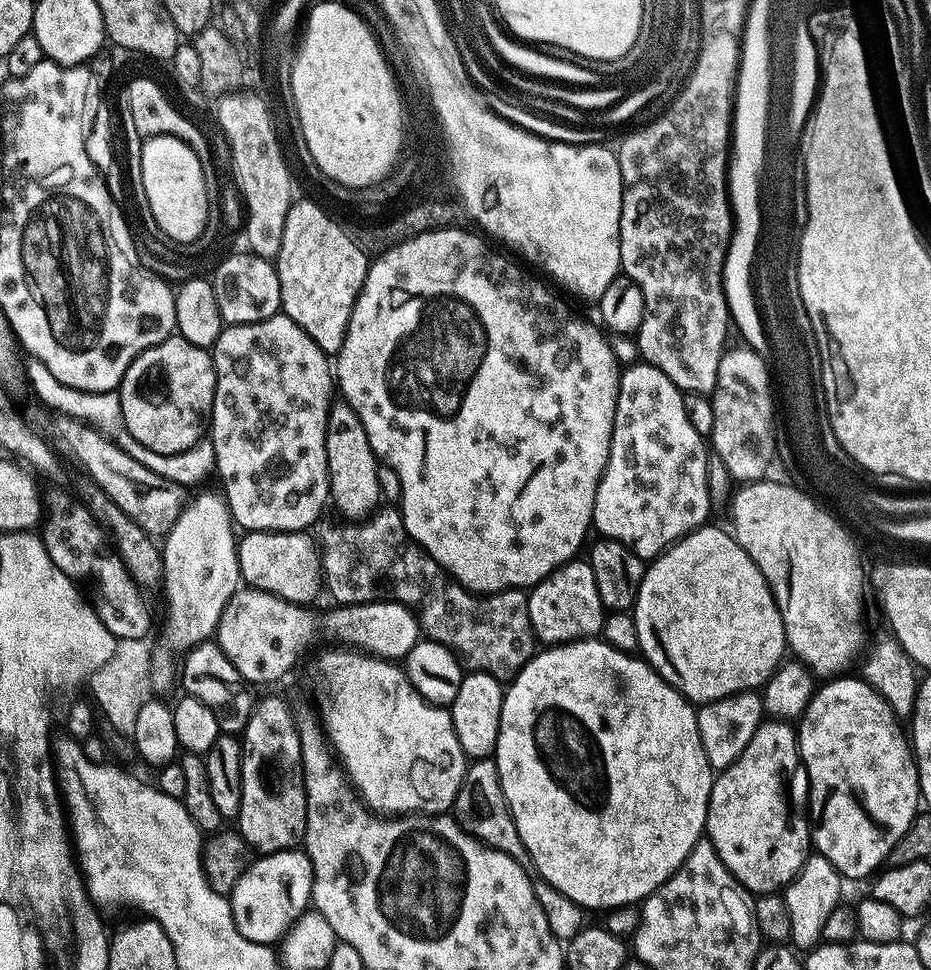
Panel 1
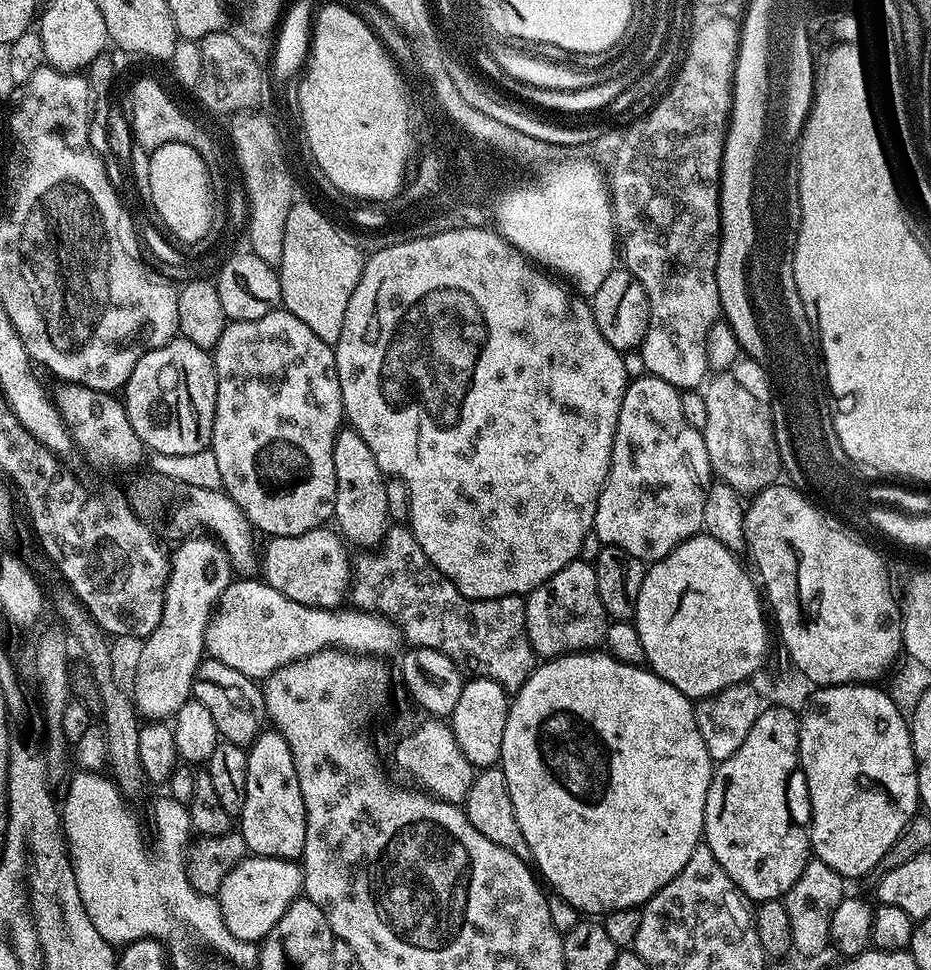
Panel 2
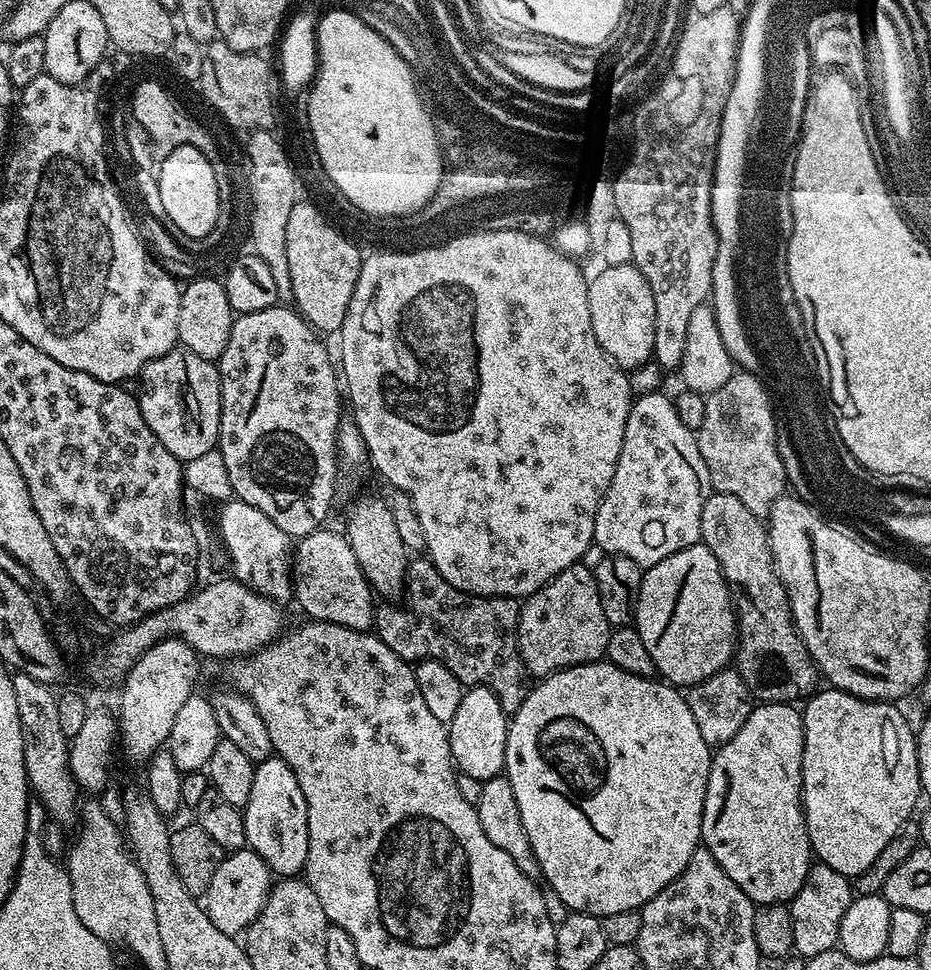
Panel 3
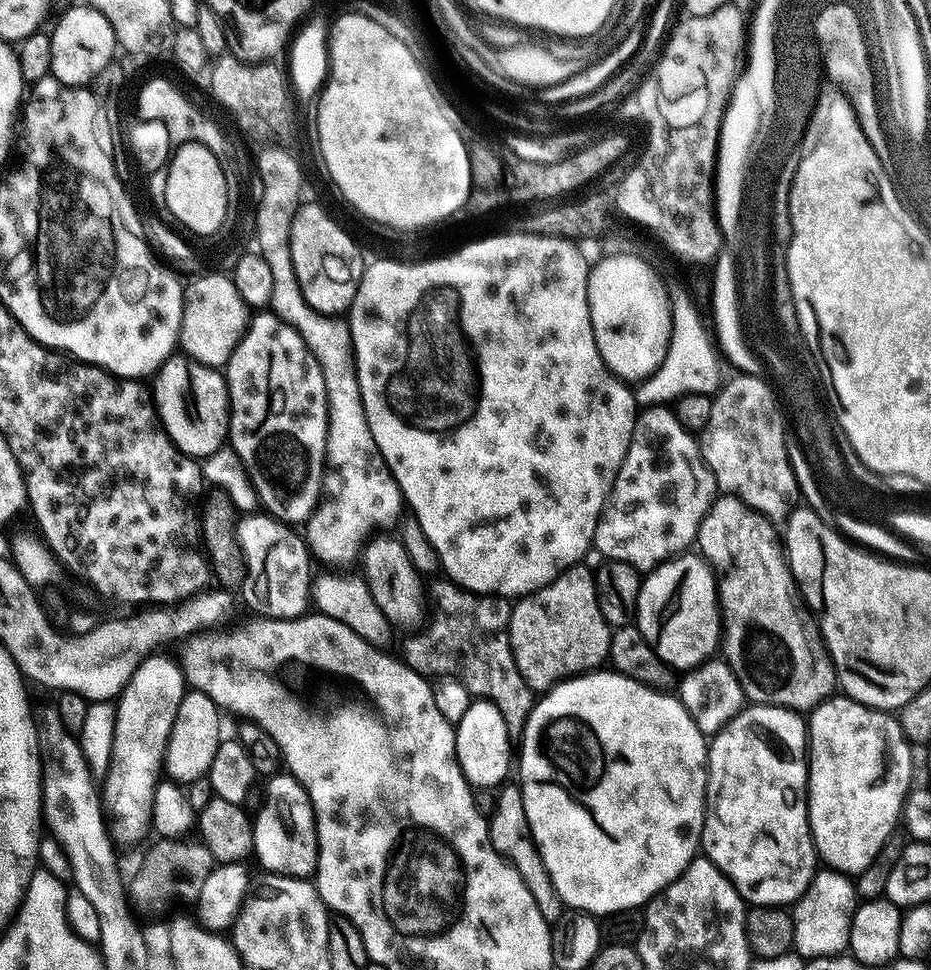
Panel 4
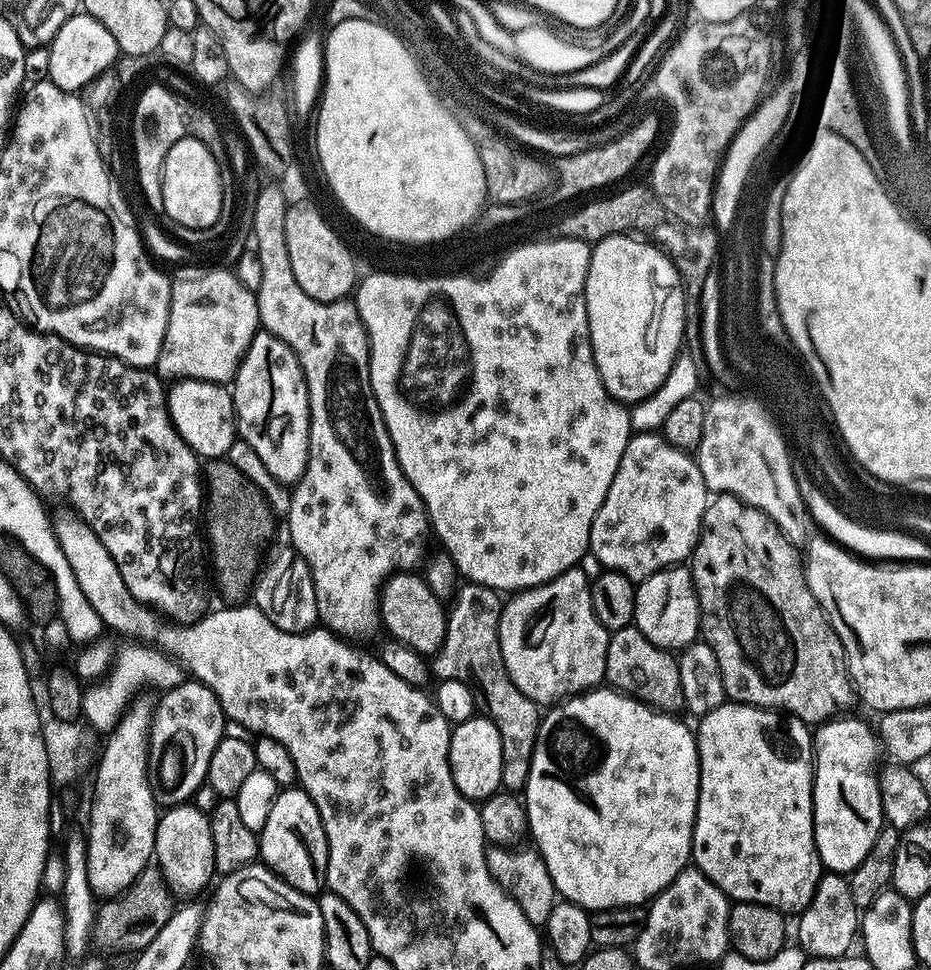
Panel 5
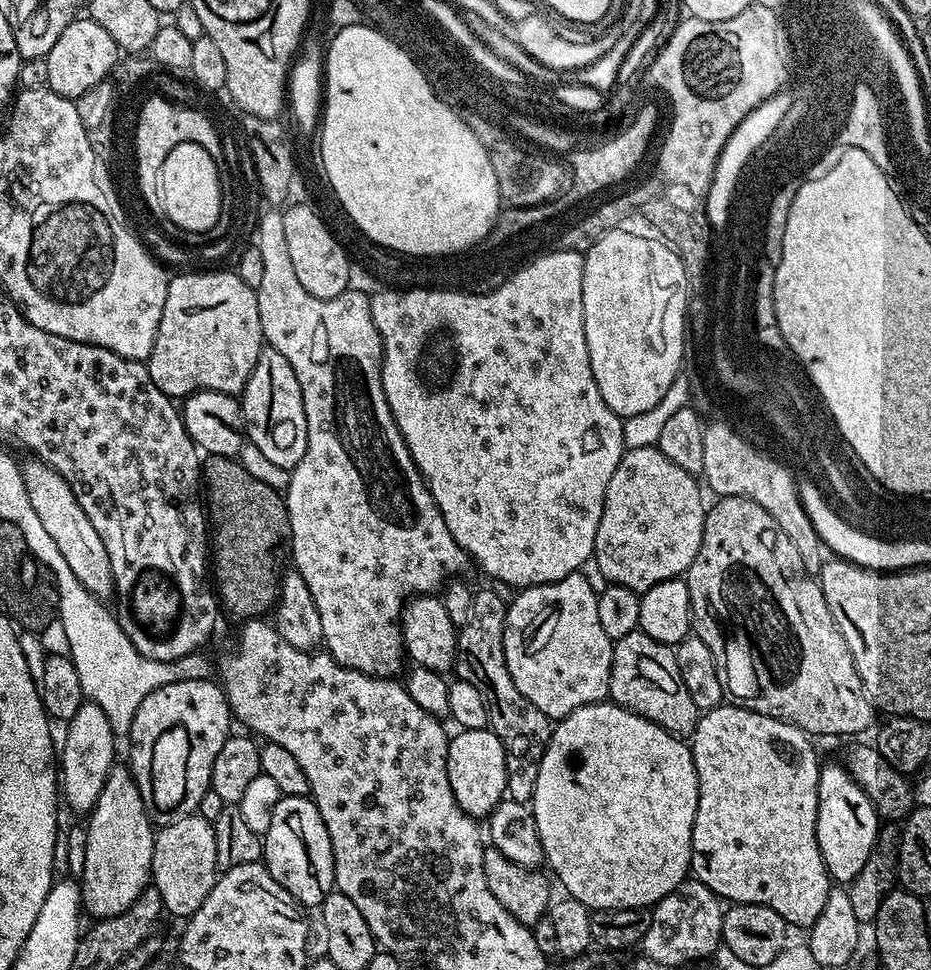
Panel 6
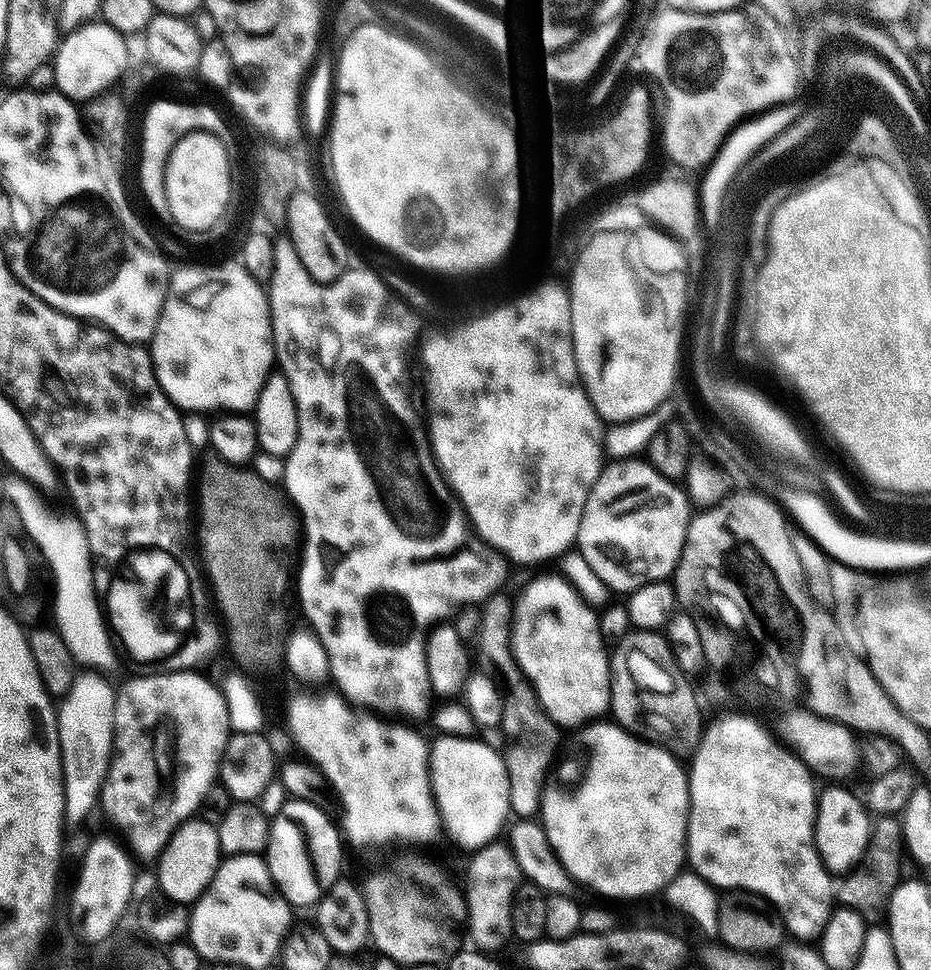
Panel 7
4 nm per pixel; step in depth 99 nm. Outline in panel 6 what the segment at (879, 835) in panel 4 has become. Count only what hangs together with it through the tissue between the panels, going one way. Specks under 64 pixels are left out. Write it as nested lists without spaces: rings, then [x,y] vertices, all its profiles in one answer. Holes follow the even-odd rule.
[[[843,763],[827,764],[820,769],[818,782],[818,818],[816,841],[828,867],[828,875],[836,882],[851,882],[866,864],[882,827],[881,817],[870,798],[858,786]]]

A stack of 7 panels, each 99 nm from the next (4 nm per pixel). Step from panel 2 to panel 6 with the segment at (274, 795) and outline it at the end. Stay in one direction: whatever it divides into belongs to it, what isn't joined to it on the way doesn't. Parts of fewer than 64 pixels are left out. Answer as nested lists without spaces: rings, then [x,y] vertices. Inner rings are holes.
[[[280,796],[268,820],[268,833],[263,833],[262,863],[268,872],[305,909],[315,909],[333,891],[336,883],[334,854],[330,834],[322,822],[318,806],[308,796]]]

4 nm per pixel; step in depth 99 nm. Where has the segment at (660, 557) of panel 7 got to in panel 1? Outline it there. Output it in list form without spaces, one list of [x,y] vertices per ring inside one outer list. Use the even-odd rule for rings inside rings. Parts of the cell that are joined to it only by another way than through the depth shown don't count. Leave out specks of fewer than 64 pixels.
[[[637,362],[631,366],[625,367],[620,373],[620,389],[618,390],[618,398],[616,399],[616,413],[614,414],[614,430],[612,431],[612,445],[610,446],[610,454],[608,455],[608,465],[600,479],[600,485],[596,491],[594,498],[594,514],[592,515],[592,523],[595,531],[601,537],[617,540],[622,542],[634,554],[638,554],[640,559],[645,562],[651,562],[665,552],[667,548],[671,548],[677,540],[687,536],[688,533],[696,531],[705,523],[704,520],[708,516],[708,508],[713,507],[712,499],[708,496],[708,457],[709,449],[706,447],[705,437],[698,434],[698,430],[694,430],[694,426],[690,426],[690,418],[686,418],[686,406],[684,405],[684,392],[674,382],[670,382],[670,378],[666,378],[666,374],[662,374],[662,370],[658,370],[654,366]]]

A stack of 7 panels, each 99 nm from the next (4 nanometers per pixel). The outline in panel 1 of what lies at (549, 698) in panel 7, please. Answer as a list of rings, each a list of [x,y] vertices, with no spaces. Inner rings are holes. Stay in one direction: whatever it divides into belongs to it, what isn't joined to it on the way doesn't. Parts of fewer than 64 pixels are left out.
[[[587,559],[569,560],[528,592],[528,613],[532,635],[544,646],[571,644],[574,640],[596,638],[604,631],[606,609],[594,582],[594,570]]]

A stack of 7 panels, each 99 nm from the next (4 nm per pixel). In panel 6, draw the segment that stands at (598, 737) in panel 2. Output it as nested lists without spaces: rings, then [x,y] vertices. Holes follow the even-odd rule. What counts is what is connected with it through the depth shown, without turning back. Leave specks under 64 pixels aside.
[[[601,702],[582,706],[570,715],[555,721],[552,737],[548,739],[548,745],[542,754],[542,762],[538,766],[530,807],[534,814],[538,838],[542,842],[547,867],[552,867],[551,875],[553,877],[556,875],[560,879],[561,886],[568,891],[565,893],[571,899],[582,902],[589,910],[597,908],[644,910],[649,906],[655,906],[662,898],[666,898],[666,894],[670,894],[670,890],[677,888],[689,875],[692,862],[692,827],[699,793],[700,783],[694,766],[692,749],[681,737],[672,735],[662,726],[642,718],[637,712],[631,712],[621,704]]]

